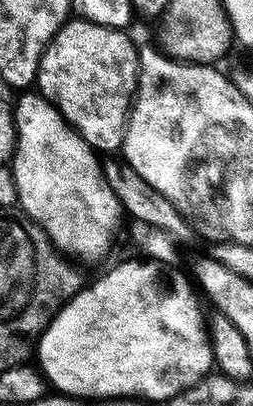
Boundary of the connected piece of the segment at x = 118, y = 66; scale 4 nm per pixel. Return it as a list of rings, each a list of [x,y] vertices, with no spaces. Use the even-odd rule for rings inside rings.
[[[70,19],[61,26],[60,31],[49,40],[48,47],[41,52],[36,88],[42,97],[46,97],[60,111],[65,122],[72,125],[93,150],[105,155],[112,154],[124,146],[125,126],[137,91],[139,49],[138,46],[133,46],[129,35],[124,29],[103,27],[99,23],[84,19]]]

